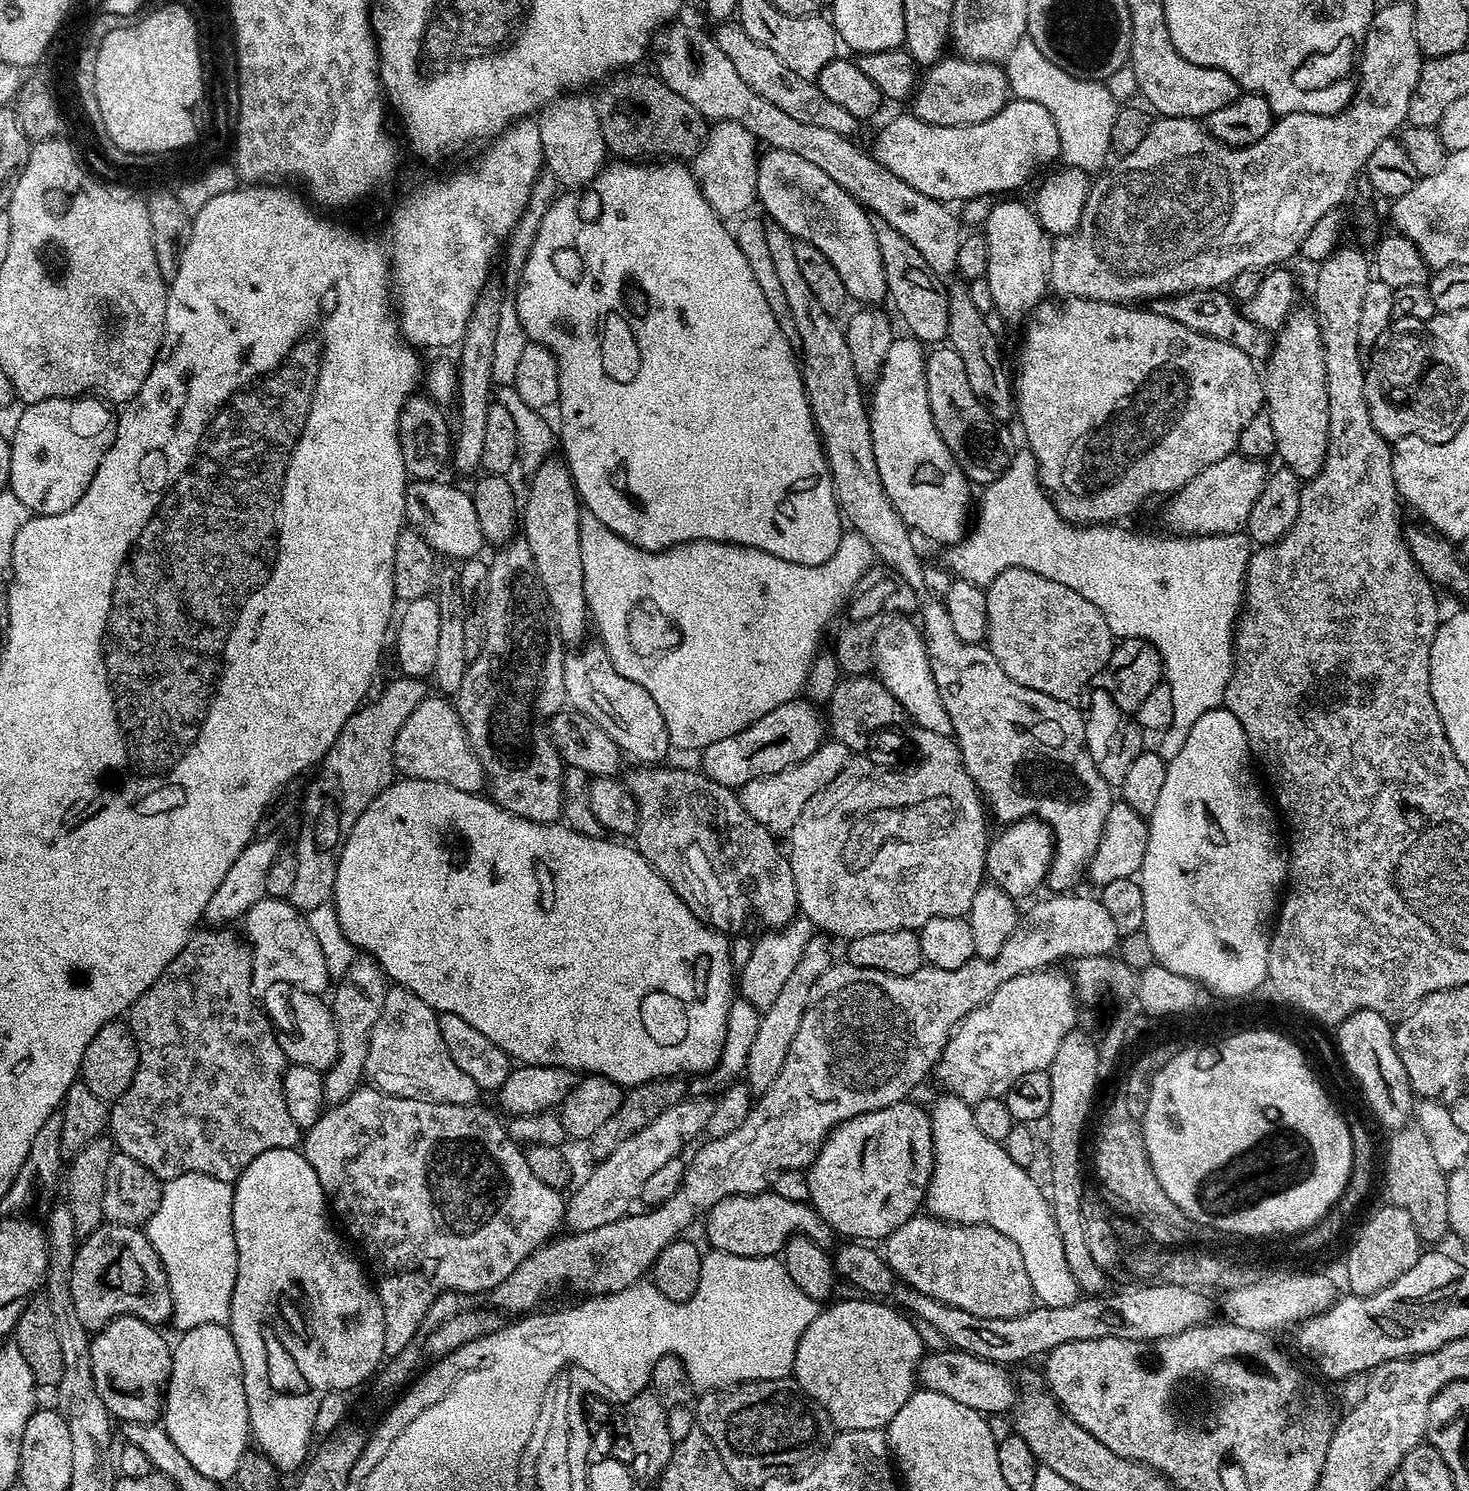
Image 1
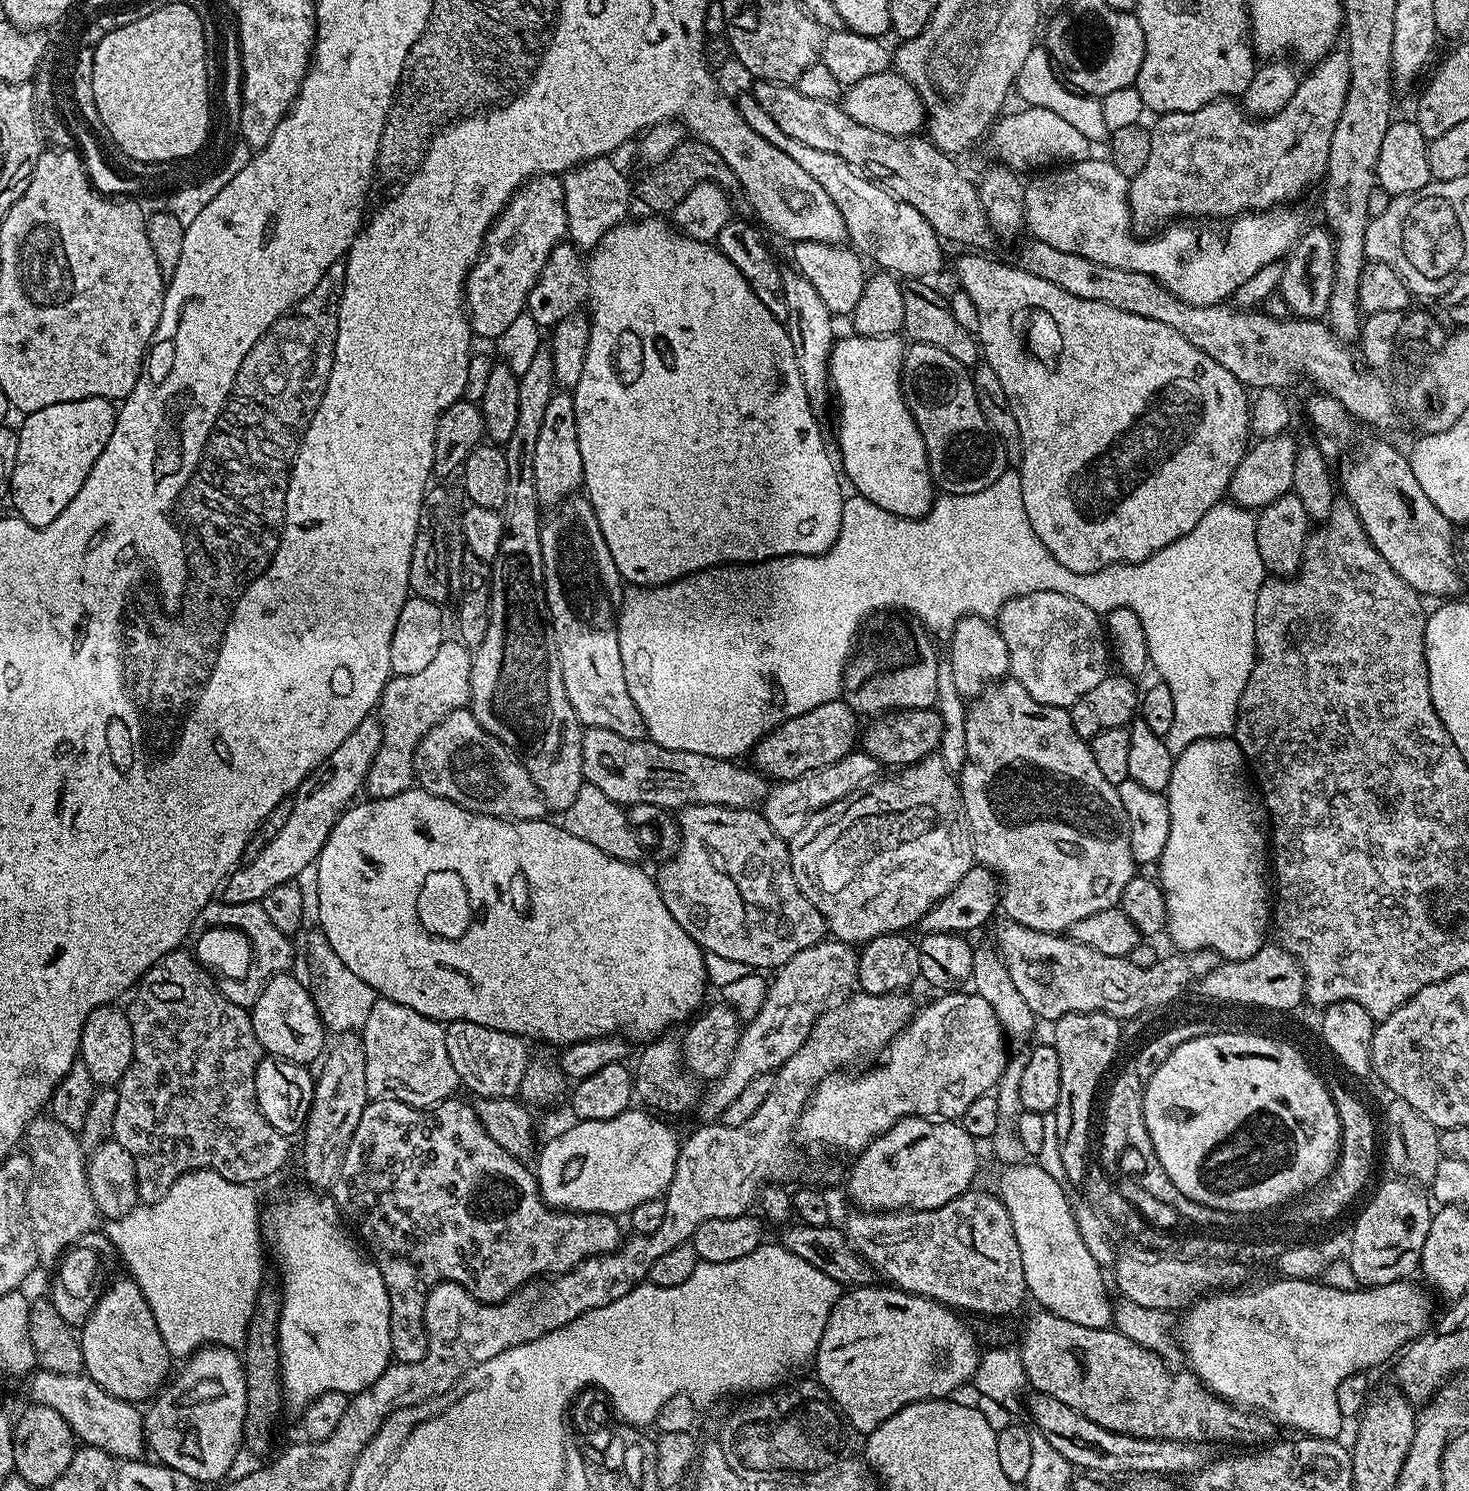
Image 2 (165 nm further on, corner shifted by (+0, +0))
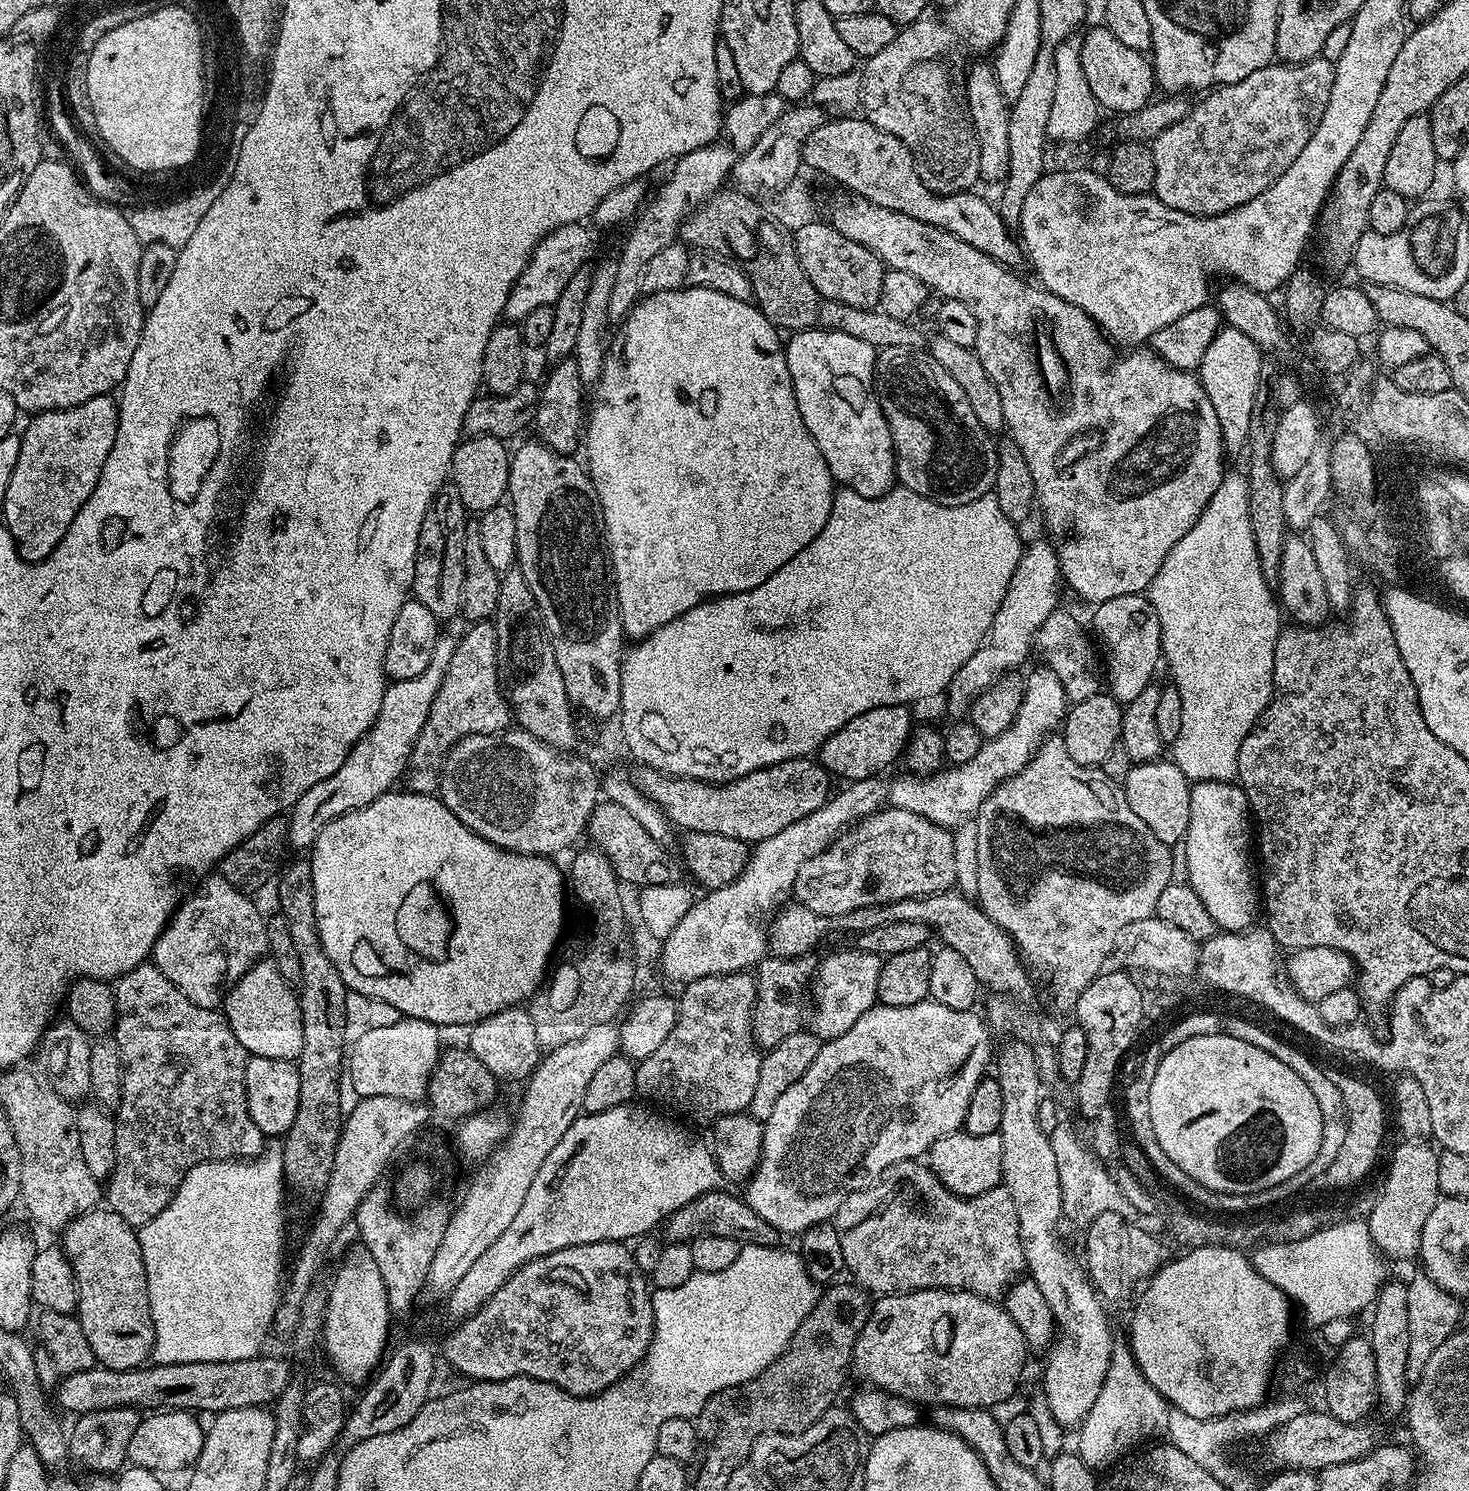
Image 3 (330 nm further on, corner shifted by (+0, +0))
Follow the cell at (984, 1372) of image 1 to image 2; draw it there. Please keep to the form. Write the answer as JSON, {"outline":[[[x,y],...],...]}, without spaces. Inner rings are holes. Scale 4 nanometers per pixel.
{"outline":[[[1033,1391],[1031,1395],[1032,1397],[1028,1400],[1028,1412],[1033,1420],[1031,1423],[1049,1440],[1055,1450],[1058,1450],[1059,1454],[1062,1454],[1062,1457],[1077,1469],[1089,1470],[1094,1474],[1102,1474],[1098,1472],[1154,1472],[1156,1474],[1188,1472],[1187,1474],[1192,1474],[1209,1463],[1209,1449],[1203,1444],[1184,1444],[1181,1440],[1143,1440],[1137,1436],[1111,1432],[1098,1426],[1098,1422],[1090,1422],[1090,1418],[1078,1414],[1078,1410],[1066,1406],[1066,1402],[1058,1402],[1058,1398],[1050,1394]]]}

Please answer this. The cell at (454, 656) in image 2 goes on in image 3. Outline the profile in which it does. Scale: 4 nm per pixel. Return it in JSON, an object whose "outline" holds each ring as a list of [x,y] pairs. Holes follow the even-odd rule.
{"outline":[[[476,622],[457,643],[446,678],[434,698],[426,726],[408,759],[407,791],[417,796],[432,796],[440,787],[440,771],[448,751],[462,738],[474,734],[495,736],[513,723],[512,705],[504,694],[498,670],[498,634],[495,623]],[[509,723],[509,724],[508,724]]]}

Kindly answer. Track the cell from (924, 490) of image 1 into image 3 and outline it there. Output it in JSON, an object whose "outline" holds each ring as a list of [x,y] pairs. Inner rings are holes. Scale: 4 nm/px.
{"outline":[[[805,328],[803,332],[787,337],[784,353],[802,422],[806,422],[806,430],[810,430],[814,442],[818,442],[818,450],[822,450],[822,458],[826,458],[830,466],[833,481],[840,488],[862,494],[862,498],[884,496],[897,483],[896,451],[892,449],[890,426],[882,414],[882,406],[876,401],[877,349],[872,348],[870,342],[861,342],[851,334],[825,328]]]}

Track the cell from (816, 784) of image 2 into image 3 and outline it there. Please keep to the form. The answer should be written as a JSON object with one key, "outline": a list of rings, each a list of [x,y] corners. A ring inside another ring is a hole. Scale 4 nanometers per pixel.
{"outline":[[[1040,666],[1037,672],[1027,673],[1022,707],[1018,710],[1018,718],[1014,718],[1006,731],[985,739],[970,762],[945,767],[932,775],[905,774],[898,777],[892,785],[887,785],[887,803],[893,808],[910,810],[910,814],[918,814],[949,830],[969,823],[1002,781],[1009,780],[1031,762],[1036,749],[1061,727],[1069,707],[1070,701],[1062,682],[1058,682],[1058,674]]]}

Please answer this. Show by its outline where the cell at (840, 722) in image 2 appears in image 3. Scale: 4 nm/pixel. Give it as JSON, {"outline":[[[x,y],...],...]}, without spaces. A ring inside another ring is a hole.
{"outline":[[[889,704],[886,708],[866,710],[858,718],[850,718],[837,732],[830,734],[818,753],[818,762],[833,777],[841,776],[844,782],[877,777],[882,768],[888,768],[901,759],[914,729],[914,721],[903,704]]]}

